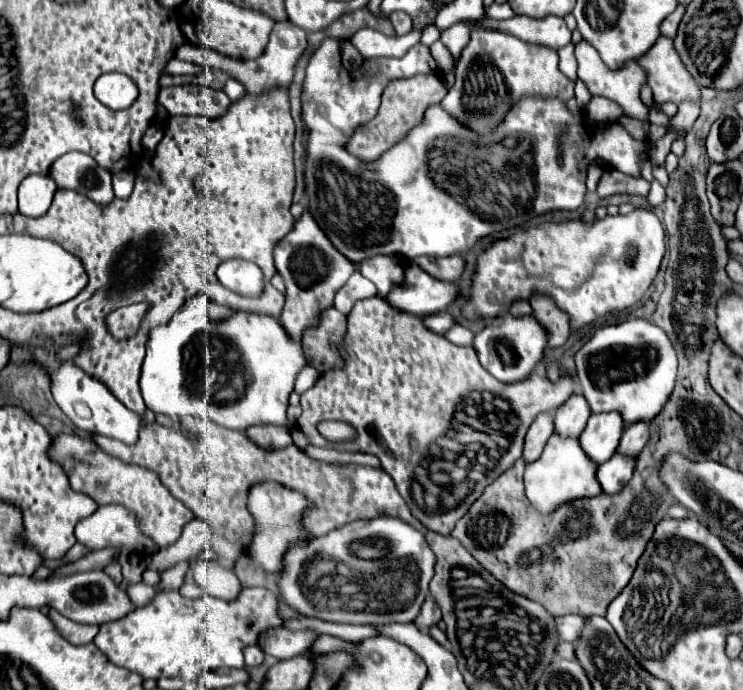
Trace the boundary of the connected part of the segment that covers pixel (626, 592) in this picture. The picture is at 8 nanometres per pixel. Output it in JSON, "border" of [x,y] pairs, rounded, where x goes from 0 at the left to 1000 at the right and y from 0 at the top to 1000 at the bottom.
{"border":[[[857,830],[852,833],[852,839],[847,842],[847,848],[836,857],[836,862],[820,877],[820,883],[817,883],[817,900],[825,906],[825,912],[830,914],[830,920],[836,923],[836,929],[844,935],[844,941],[847,943],[857,943],[857,938],[852,935],[852,929],[849,929],[849,923],[844,920],[844,912],[841,912],[841,903],[838,903],[838,886],[841,886],[841,880],[844,880],[844,874],[849,871],[849,862],[852,862],[852,842],[863,842],[863,836],[857,836]]]}

